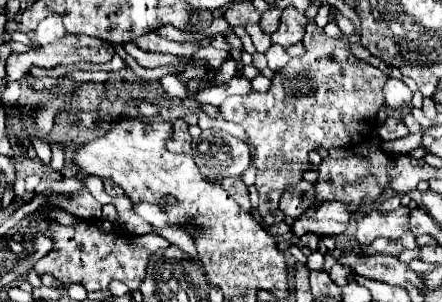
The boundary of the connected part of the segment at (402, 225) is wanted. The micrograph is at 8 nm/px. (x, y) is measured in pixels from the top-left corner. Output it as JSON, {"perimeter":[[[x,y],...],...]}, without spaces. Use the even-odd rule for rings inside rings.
{"perimeter":[[[398,207],[392,213],[380,215],[376,209],[368,211],[368,215],[364,215],[364,219],[356,219],[356,241],[360,245],[370,245],[376,237],[386,237],[386,239],[400,239],[406,231],[410,231],[408,227],[408,219],[410,219],[410,209],[408,207]]]}

